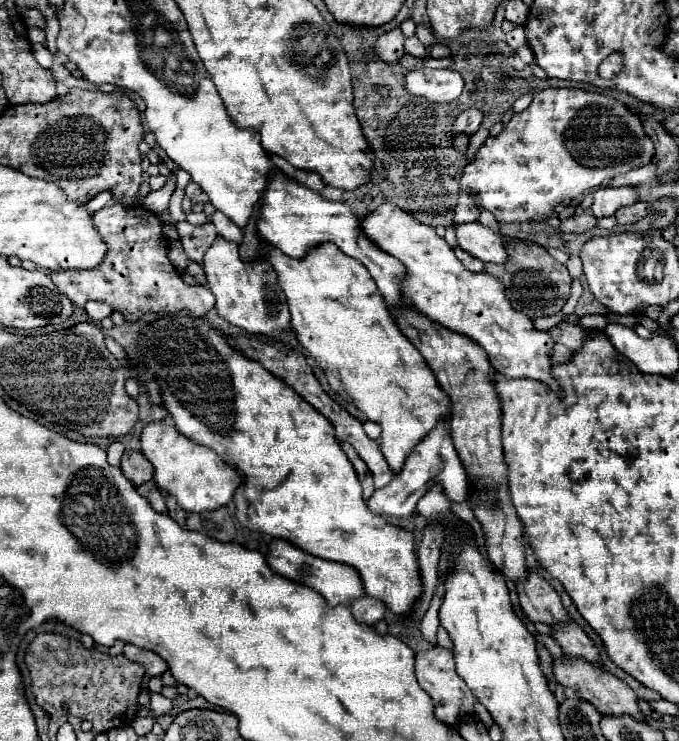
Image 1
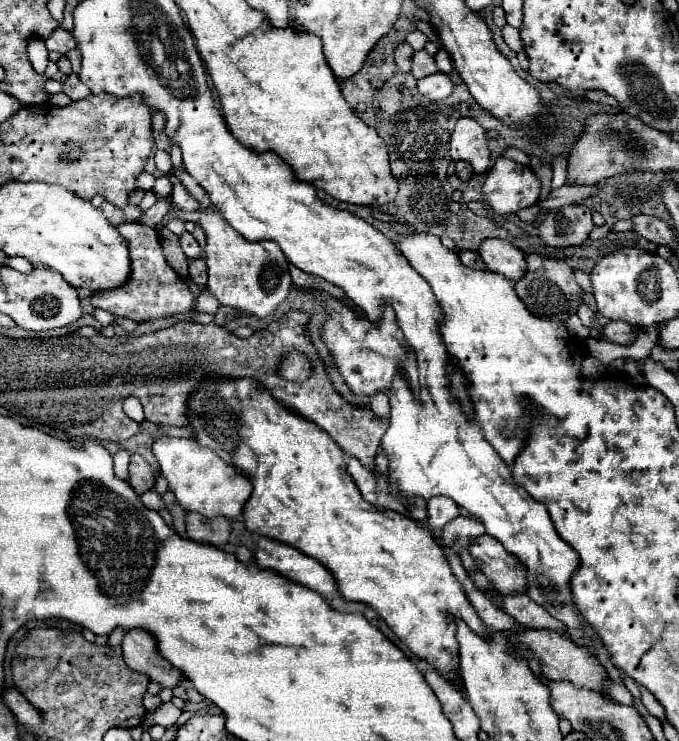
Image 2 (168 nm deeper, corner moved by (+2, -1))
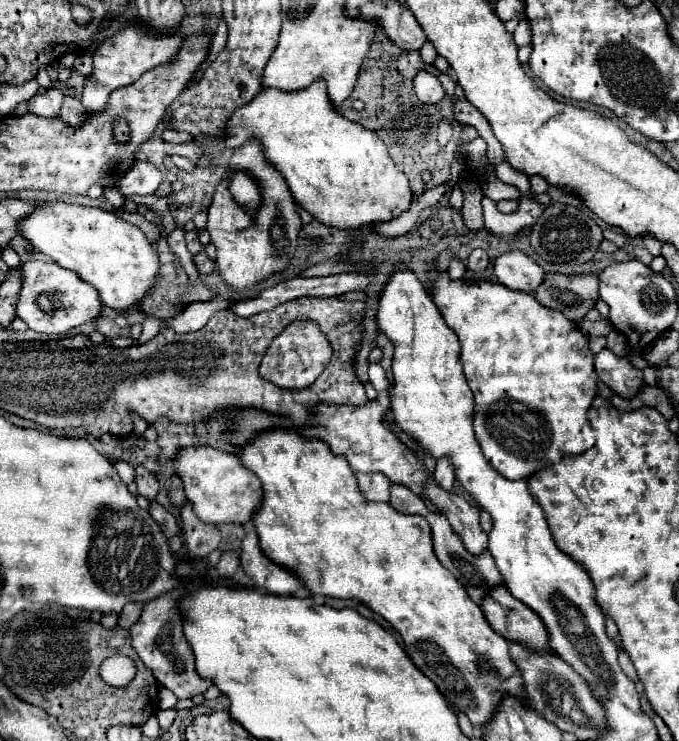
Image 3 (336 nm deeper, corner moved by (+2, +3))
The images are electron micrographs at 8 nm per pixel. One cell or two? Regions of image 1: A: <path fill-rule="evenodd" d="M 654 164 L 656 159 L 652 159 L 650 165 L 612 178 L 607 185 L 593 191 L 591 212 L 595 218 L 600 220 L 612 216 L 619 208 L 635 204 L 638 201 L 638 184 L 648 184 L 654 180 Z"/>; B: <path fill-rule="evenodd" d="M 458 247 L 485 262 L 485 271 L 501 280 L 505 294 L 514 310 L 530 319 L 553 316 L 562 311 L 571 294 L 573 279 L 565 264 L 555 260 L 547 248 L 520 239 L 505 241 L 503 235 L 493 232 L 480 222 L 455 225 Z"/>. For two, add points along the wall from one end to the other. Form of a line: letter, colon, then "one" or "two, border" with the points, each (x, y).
A: two, border (606, 186), (635, 185), (637, 187)
B: two, border (506, 242), (504, 246), (508, 256), (507, 262), (485, 263)

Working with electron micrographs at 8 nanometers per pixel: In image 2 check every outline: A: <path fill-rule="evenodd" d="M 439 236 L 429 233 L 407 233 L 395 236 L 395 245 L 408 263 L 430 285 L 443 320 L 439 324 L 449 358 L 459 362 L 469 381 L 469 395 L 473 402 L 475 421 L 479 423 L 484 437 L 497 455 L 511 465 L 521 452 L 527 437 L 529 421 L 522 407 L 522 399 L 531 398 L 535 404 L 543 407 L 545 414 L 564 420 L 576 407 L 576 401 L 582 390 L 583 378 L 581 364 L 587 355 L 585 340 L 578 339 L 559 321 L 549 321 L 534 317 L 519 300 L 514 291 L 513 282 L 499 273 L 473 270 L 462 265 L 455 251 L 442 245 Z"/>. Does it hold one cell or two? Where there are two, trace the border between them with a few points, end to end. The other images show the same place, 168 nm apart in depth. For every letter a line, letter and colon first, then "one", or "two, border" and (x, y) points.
A: one

